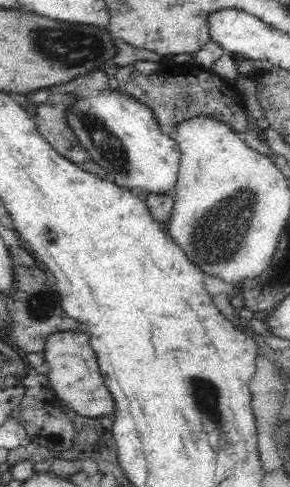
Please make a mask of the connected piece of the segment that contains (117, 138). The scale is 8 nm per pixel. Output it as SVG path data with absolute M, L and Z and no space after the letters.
M112 89L90 95L74 95L74 101L66 107L64 118L77 143L106 171L106 179L135 192L166 193L174 188L181 160L180 149L172 137L160 131L154 112L134 96Z

